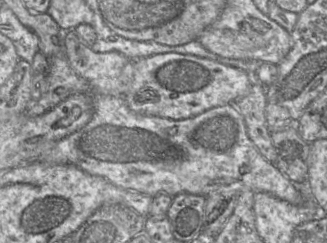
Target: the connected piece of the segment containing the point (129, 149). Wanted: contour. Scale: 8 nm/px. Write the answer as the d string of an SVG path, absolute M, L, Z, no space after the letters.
M61 52L50 59L49 85L45 94L26 109L28 116L39 116L53 109L69 96L88 93L92 96L93 115L80 130L55 142L41 153L34 162L48 164L72 164L90 175L101 176L114 185L155 197L167 194L174 197L189 193L206 197L212 193L265 192L294 205L300 205L305 197L299 186L287 178L275 164L268 162L249 138L244 118L233 104L211 108L199 115L182 120L150 116L131 110L122 96L96 94L90 84L77 75Z

